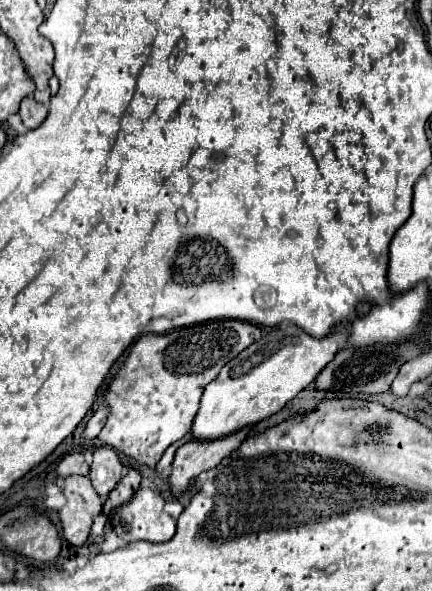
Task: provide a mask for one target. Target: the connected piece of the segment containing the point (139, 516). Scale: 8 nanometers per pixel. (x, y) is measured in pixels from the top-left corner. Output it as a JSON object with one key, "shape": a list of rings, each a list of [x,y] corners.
{"shape":[[[139,488],[133,500],[111,516],[113,530],[125,542],[167,542],[175,534],[175,518],[163,510],[165,500],[151,488]]]}

